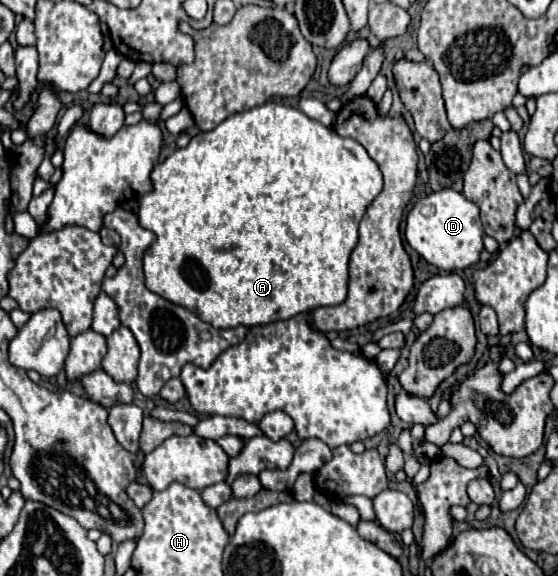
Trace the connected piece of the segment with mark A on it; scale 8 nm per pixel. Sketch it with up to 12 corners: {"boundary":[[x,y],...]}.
{"boundary":[[265,103],[151,173],[145,285],[217,329],[347,297],[383,189]]}

